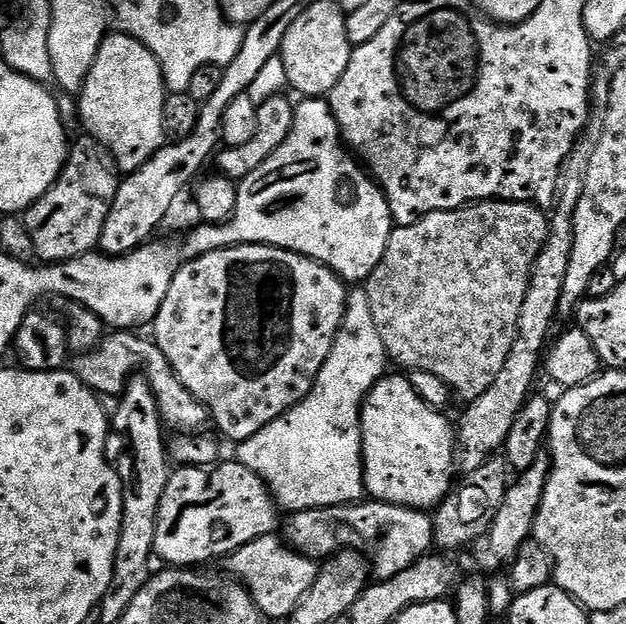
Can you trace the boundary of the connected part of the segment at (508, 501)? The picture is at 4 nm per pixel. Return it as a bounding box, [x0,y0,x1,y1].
[475,453,551,571]

